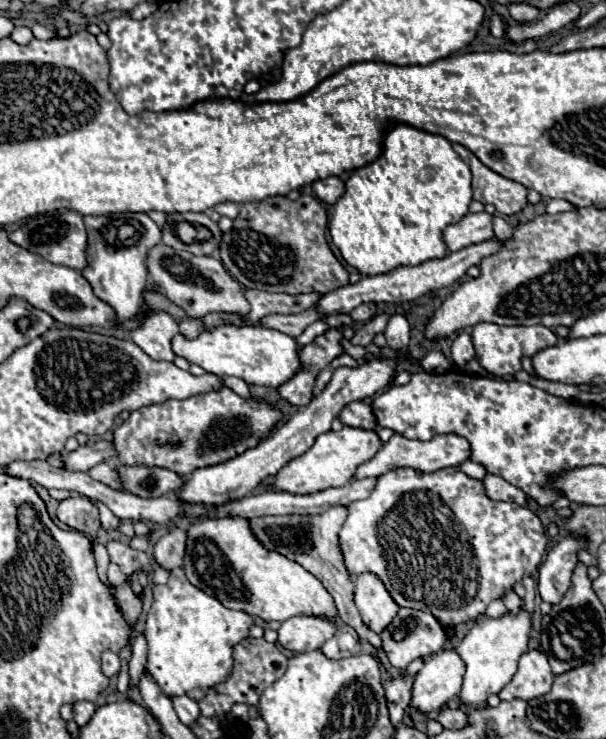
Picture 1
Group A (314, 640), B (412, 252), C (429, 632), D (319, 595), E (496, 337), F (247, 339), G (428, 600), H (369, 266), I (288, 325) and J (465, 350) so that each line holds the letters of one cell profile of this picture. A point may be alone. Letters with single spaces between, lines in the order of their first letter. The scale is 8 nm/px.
A
B H
C
D
E
F
G
I
J

